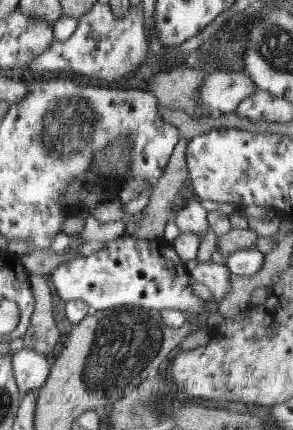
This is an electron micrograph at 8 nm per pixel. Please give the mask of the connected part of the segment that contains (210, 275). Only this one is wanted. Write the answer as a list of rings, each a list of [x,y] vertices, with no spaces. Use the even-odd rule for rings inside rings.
[[[196,259],[189,260],[185,264],[190,276],[207,286],[216,300],[222,300],[230,292],[231,272],[226,264],[199,262]]]

